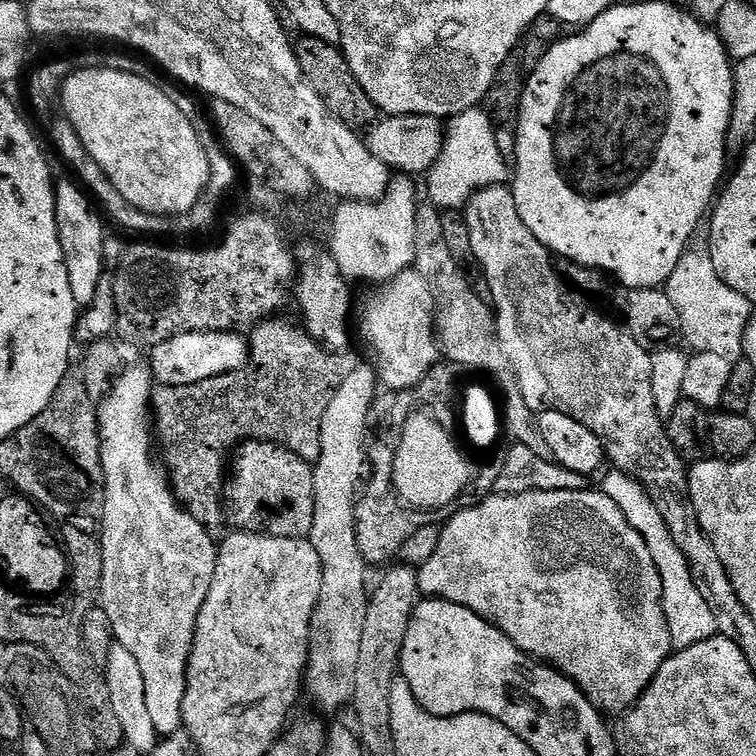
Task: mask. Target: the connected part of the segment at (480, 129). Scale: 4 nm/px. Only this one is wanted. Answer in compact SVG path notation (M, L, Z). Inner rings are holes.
M477 106L451 117L444 129L444 145L431 170L426 173L428 196L437 209L463 209L468 199L483 188L504 186L510 180L510 164L495 142L497 129L492 119Z

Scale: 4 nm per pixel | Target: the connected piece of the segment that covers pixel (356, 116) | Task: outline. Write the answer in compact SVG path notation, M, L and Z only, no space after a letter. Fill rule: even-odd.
M300 36L295 41L294 49L304 80L314 90L314 94L318 94L318 98L335 120L353 130L364 130L377 119L376 103L368 97L366 90L362 90L346 62L343 51L337 45L327 44L313 36Z

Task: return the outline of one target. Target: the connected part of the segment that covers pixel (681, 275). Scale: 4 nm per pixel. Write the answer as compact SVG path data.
M689 251L677 262L666 281L666 299L676 311L679 335L684 335L693 353L718 354L731 361L741 347L750 319L750 305L742 294L723 284L711 263L701 256Z

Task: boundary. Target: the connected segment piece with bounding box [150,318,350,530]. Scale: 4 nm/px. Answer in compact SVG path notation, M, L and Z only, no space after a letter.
M272 318L267 321L268 327L268 348L269 352L261 358L260 361L249 363L247 366L237 370L237 372L227 372L221 376L214 378L206 378L202 382L194 382L190 386L170 386L169 388L160 386L152 393L152 402L150 405L151 411L154 413L154 432L164 443L164 460L166 465L167 475L170 477L170 487L177 500L180 501L180 506L188 511L202 527L215 530L219 524L225 523L224 518L224 482L226 479L226 465L229 463L229 453L237 446L249 440L264 440L267 444L278 444L280 447L292 452L298 458L309 462L319 461L320 458L320 427L322 426L322 418L326 414L326 406L332 401L332 396L336 393L336 388L344 381L344 377L350 371L350 363L344 357L344 354L329 354L325 349L321 348L315 341L309 339L307 332L303 327L292 324L287 324L284 320L276 320Z

